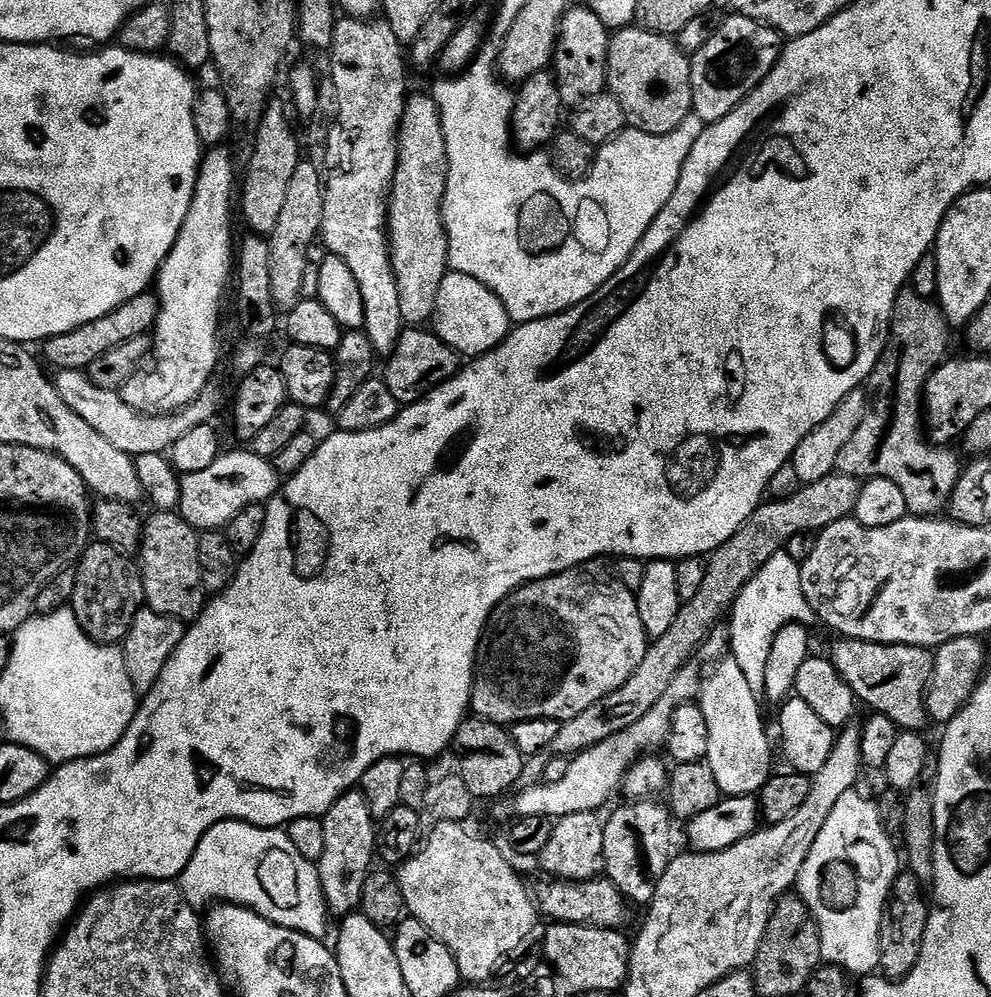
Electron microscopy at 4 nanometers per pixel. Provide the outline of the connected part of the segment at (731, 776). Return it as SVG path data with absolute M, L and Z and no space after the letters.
M721 658L711 665L712 673L703 677L698 703L702 714L706 714L706 726L710 726L710 746L708 747L708 755L706 757L710 770L714 770L714 779L718 781L721 793L724 796L756 796L760 789L763 788L768 777L773 775L774 768L772 768L772 748L774 752L774 744L768 741L768 732L764 729L764 716L760 713L761 697L754 690L750 690L750 682L746 682L746 677L742 674L742 669L738 666L738 662L733 658Z

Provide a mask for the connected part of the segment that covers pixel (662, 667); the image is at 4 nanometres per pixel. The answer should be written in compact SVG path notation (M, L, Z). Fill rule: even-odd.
M835 471L831 476L822 478L822 482L800 486L790 497L781 500L772 498L761 503L754 514L750 514L750 518L746 518L746 522L738 526L736 533L707 557L706 579L702 581L698 594L683 601L678 610L678 618L674 618L670 630L666 630L662 638L651 641L646 658L642 658L638 670L630 674L626 686L614 690L614 694L606 694L606 698L601 698L599 702L594 702L594 706L582 710L578 718L563 721L554 742L550 742L548 752L552 756L571 758L594 747L598 742L606 742L606 738L634 726L634 722L639 722L644 715L650 714L658 698L666 694L670 682L674 682L674 674L678 674L678 670L685 668L699 653L704 639L731 613L740 591L758 574L758 570L770 558L774 558L774 554L787 549L794 534L819 534L826 526L849 519L858 506L861 487L861 481L857 477Z

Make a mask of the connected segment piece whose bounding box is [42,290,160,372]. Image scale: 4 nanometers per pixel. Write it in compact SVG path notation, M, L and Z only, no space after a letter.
M149 290L130 298L122 306L110 310L102 318L94 318L94 322L86 322L86 326L78 326L66 334L52 336L49 340L43 341L43 359L53 364L53 369L65 372L74 370L82 372L88 369L90 362L102 358L102 354L107 354L109 350L114 350L114 346L122 346L122 342L130 342L130 338L147 336L155 329L156 319L160 314L160 298L155 291Z

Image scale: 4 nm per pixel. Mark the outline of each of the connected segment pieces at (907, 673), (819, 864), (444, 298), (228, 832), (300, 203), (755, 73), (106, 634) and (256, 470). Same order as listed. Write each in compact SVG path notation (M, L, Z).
M836 638L832 644L830 659L842 674L846 686L850 686L857 701L868 710L886 714L905 732L923 733L930 724L924 696L934 670L933 653L927 648L909 644L875 644L865 640Z
M853 790L838 798L838 808L831 812L830 818L826 818L826 826L822 826L818 842L810 846L810 854L800 871L798 895L812 911L820 928L823 959L839 965L849 974L863 978L873 975L880 967L880 927L884 903L888 901L888 893L892 891L892 884L901 871L902 860L897 845L892 843L882 826L879 807L858 793Z
M449 271L447 276L442 278L442 286L438 286L438 302L434 306L434 314L430 321L438 338L442 338L456 352L464 358L475 358L484 356L490 350L494 350L507 340L508 333L513 327L513 322L508 317L507 306L478 278L470 274Z
M225 820L211 825L207 834L199 840L194 857L187 864L184 875L179 877L178 883L180 891L197 910L203 909L203 904L231 902L251 908L278 926L313 936L318 941L323 941L324 935L328 932L330 913L324 900L317 865L302 858L302 854L298 854L294 842L290 842L287 831L284 830L256 827L241 820Z
M301 159L298 170L294 170L294 178L286 189L286 203L282 205L282 215L278 217L278 226L270 233L272 257L270 258L270 274L274 289L274 302L281 313L286 314L298 306L298 302L306 296L306 266L310 262L308 256L312 252L312 243L317 243L324 217L324 185L325 177L321 169L311 159Z
M732 14L729 20L720 20L717 30L702 46L702 50L691 53L692 69L690 70L690 86L692 87L692 111L706 126L726 118L737 106L743 102L761 82L768 77L770 70L778 62L782 51L782 37L770 26L759 24L739 14Z
M103 542L89 543L88 549L75 565L76 581L74 594L70 605L72 613L78 618L84 633L100 644L119 645L128 637L128 631L134 626L134 618L145 607L144 583L140 577L140 570L135 559L119 552L114 546Z
M251 450L225 451L211 466L206 466L206 470L181 475L178 511L197 533L224 530L240 511L246 510L246 506L267 505L281 488L282 477L269 457L259 456Z

